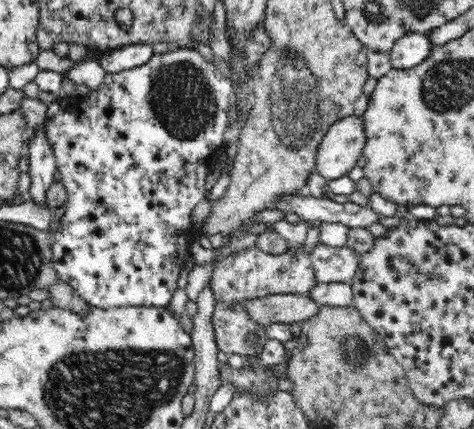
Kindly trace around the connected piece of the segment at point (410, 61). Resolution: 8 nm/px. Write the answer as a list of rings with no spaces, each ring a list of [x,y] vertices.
[[[410,33],[395,41],[387,53],[391,58],[391,65],[397,69],[409,69],[419,65],[429,57],[435,45],[431,44],[429,36]]]

